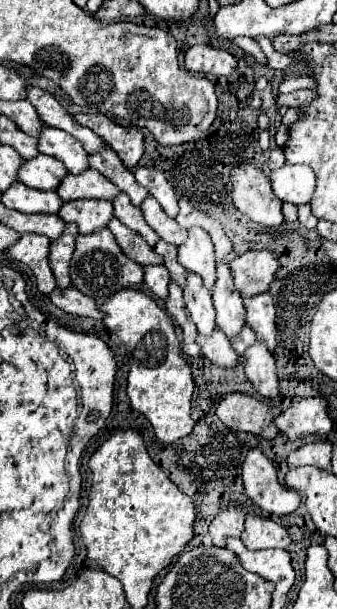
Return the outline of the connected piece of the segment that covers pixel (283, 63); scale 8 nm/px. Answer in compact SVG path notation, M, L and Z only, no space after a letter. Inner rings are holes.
M256 37L255 41L260 45L266 55L268 66L274 70L283 71L297 62L293 55L277 52L271 45L271 40L266 37Z

